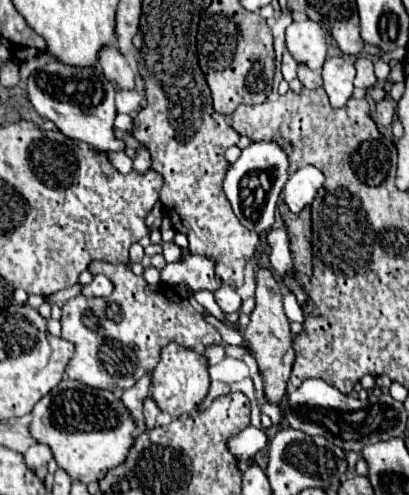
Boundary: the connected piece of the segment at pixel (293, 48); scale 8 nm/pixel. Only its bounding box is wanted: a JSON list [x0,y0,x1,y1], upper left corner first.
[287,20,327,70]

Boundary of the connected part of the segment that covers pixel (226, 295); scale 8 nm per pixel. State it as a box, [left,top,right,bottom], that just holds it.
[213,284,241,314]

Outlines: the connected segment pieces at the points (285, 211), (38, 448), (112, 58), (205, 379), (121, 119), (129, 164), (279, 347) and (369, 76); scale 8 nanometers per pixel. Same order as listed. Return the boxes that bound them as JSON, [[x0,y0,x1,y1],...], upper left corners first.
[[279,202,313,276],[25,444,53,470],[99,46,137,90],[151,342,209,418],[115,114,135,136],[107,152,133,174],[243,268,295,404],[355,56,377,88]]

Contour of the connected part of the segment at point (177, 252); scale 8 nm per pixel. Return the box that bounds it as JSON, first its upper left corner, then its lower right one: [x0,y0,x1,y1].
[163,242,181,262]

